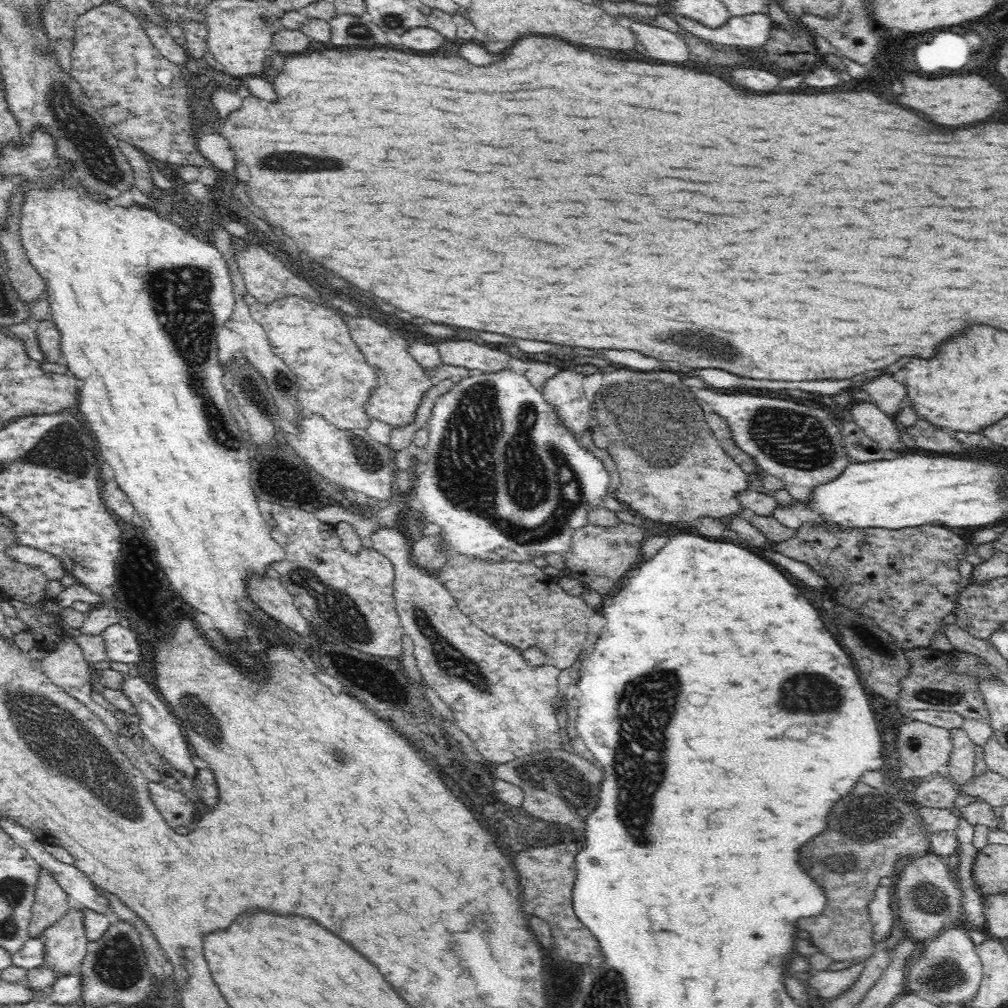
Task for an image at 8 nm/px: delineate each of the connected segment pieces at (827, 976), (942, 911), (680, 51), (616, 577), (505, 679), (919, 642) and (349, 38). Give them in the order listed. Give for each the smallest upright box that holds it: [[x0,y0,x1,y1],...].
[[807,960,864,998],[893,852,964,945],[632,22,688,62],[568,521,644,595],[372,530,563,765],[772,523,969,649],[329,11,388,48]]

